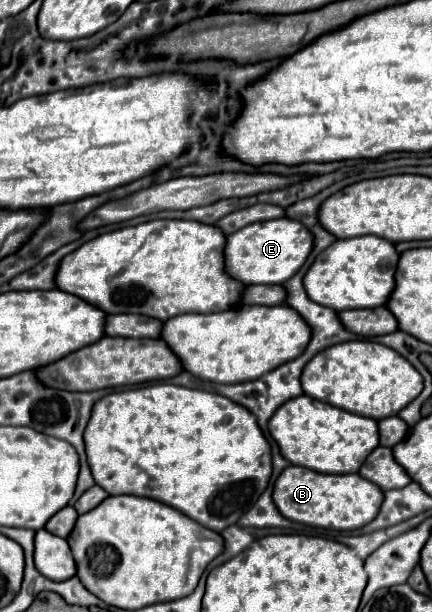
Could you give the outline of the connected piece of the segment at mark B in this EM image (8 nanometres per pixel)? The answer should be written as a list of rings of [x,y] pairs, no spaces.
[[[303,466],[285,468],[273,490],[273,502],[285,518],[333,530],[363,528],[373,520],[373,516],[377,516],[383,500],[383,490],[359,474],[317,474]]]

